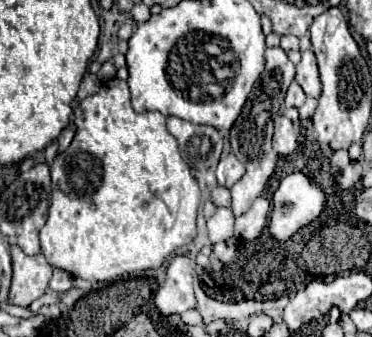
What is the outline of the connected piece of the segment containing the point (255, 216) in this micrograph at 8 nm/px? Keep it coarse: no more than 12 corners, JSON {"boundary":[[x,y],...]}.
{"boundary":[[258,197],[235,219],[235,236],[259,237],[267,226],[270,201]]}

